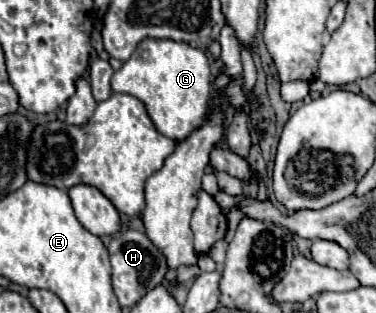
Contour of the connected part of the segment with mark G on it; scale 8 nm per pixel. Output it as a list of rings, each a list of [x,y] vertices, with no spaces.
[[[145,39],[139,49],[123,63],[119,71],[111,77],[111,87],[115,93],[129,93],[137,97],[145,107],[155,125],[155,129],[173,139],[183,141],[197,127],[203,125],[211,95],[211,69],[207,55],[201,49],[193,49],[187,43],[177,43],[171,39]]]

